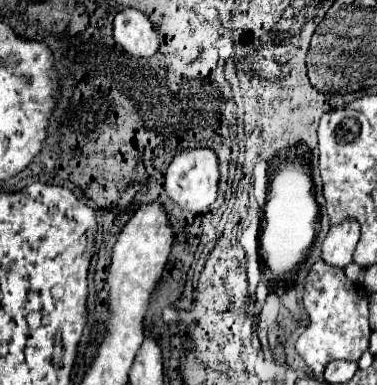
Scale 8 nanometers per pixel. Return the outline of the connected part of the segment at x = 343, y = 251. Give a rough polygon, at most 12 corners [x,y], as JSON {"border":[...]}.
{"border":[[355,218],[331,226],[323,240],[323,260],[345,268],[359,242]]}

